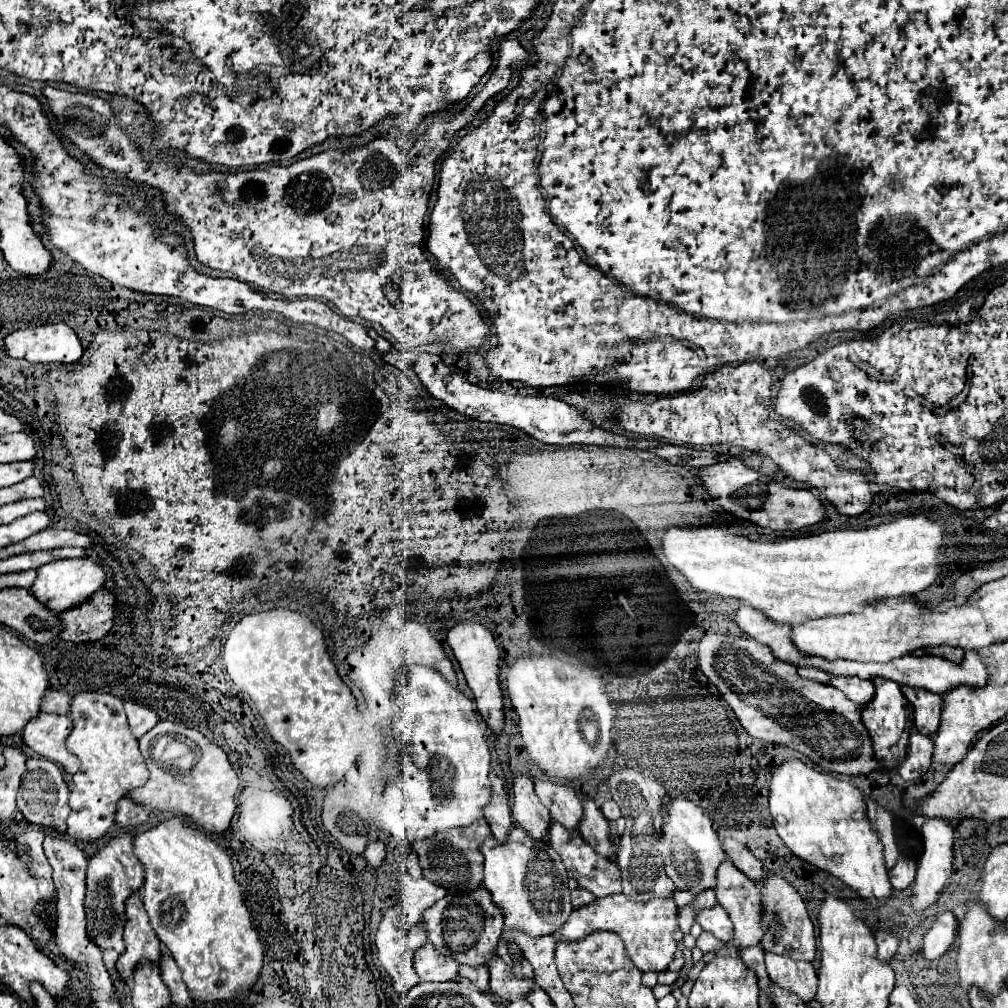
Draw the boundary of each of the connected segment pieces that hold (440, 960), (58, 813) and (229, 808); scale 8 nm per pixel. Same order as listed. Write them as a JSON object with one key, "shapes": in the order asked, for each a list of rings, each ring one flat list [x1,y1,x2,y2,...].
{"shapes":[[[424,944,414,954,414,968,420,982,444,982,458,978,458,964,452,958,438,956,430,944]],[[32,756,26,762,26,772,22,774,20,780,20,790,18,790,18,810,22,812,22,816,26,818,26,822,32,822,36,826,44,826,44,828,52,828,58,834,66,832,66,818,70,814,70,806,68,806,68,786,62,778,60,768,40,756]],[[158,722,138,742,150,772,150,780,146,786,132,790,130,798,136,804,152,810,184,816,198,828,222,836,230,828,230,820,236,810,234,796,240,784,238,774,230,766,224,750,204,738,200,732,176,722]]]}

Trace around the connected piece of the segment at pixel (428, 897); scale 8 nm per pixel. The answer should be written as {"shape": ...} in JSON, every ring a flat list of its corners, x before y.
{"shape":[[408,874,400,878,400,902,402,902,402,916,400,916,400,928,410,930,420,920,422,910,430,908,436,900,440,900,446,894,444,888,438,888,426,878,414,880]]}

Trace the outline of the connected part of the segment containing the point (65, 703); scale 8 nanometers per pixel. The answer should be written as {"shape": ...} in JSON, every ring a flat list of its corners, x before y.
{"shape":[[46,690,46,696,42,700,42,712,68,714,70,712,70,700,72,700,72,694,66,694,60,690]]}

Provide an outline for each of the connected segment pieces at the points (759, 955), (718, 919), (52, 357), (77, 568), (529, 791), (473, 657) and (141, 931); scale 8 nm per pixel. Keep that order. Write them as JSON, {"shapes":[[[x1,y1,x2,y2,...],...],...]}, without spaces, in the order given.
{"shapes":[[[751,946,743,949,737,948,737,950,739,951,740,958,759,980,759,988,766,990,771,980,764,961,765,951,760,946]],[[714,906,710,910,700,910,696,914,696,922,702,926,704,932,712,932,722,942,730,942,734,936,730,918,728,918,726,910,720,906]],[[44,324,36,328,16,330,4,340,6,354,32,364,74,364,82,356,82,344,66,324]],[[74,558,74,560,52,560,50,564,44,564,42,568,36,570,36,580,34,586,30,586,30,594,36,596,38,602,42,602,44,606,52,608,52,612,60,614,68,608,74,608,78,604,82,604,82,600,86,600,88,596,92,596,96,590,102,588,106,574,104,570,88,560,88,558]],[[518,776,514,784,514,804,512,804,512,816,522,830,532,840,548,840,548,828,550,828,550,814,540,804,534,784,526,776]],[[462,622,456,628,448,630,448,644,466,676,466,682,476,698,478,712,482,714,486,726,498,736,502,734,504,728,504,696,502,696,502,686,500,686,500,650,496,646,494,636,490,634,488,628,476,622]],[[138,894,126,900,126,928,124,928,124,942,126,952,118,958,116,970,122,982,130,978,138,964,160,964,162,958,162,944,154,930,150,928,148,916,144,912,144,904]]]}

